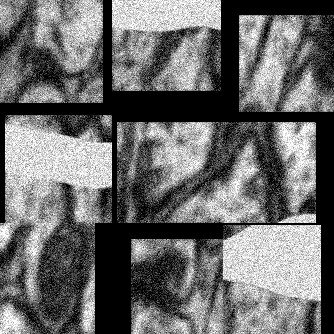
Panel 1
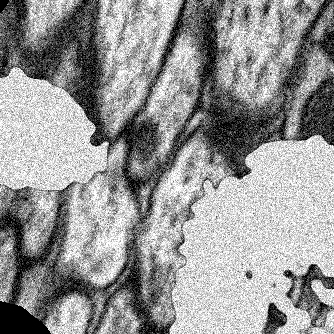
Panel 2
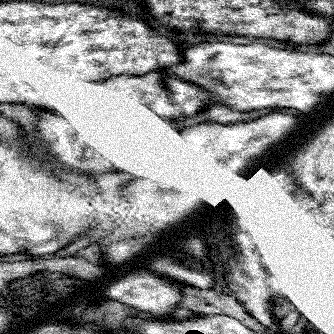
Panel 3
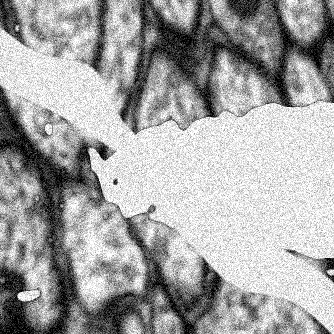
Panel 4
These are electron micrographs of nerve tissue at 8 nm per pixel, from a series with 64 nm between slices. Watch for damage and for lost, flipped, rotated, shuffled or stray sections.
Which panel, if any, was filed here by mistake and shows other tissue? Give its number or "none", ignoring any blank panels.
none

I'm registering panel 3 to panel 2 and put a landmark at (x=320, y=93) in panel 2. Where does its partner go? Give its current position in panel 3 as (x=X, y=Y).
(x=26, y=280)

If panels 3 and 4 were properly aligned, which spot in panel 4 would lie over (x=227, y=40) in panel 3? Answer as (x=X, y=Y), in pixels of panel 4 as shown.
(x=56, y=225)

